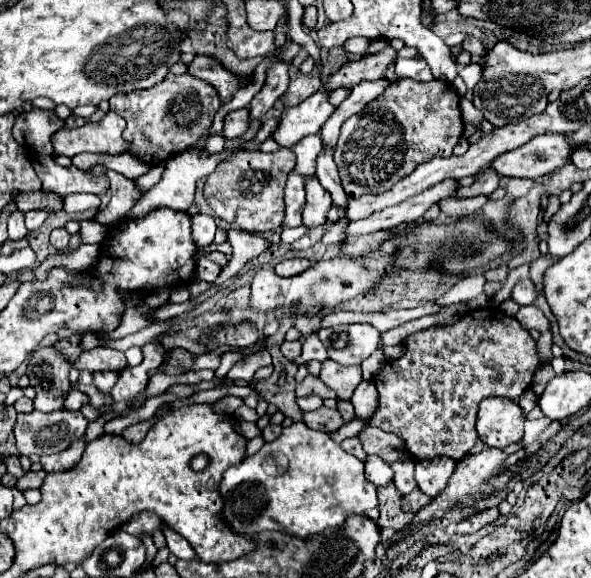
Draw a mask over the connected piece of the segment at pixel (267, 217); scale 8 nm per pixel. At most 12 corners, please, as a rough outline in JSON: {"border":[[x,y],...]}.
{"border":[[289,148],[235,152],[207,178],[213,212],[247,232],[283,220]]}

